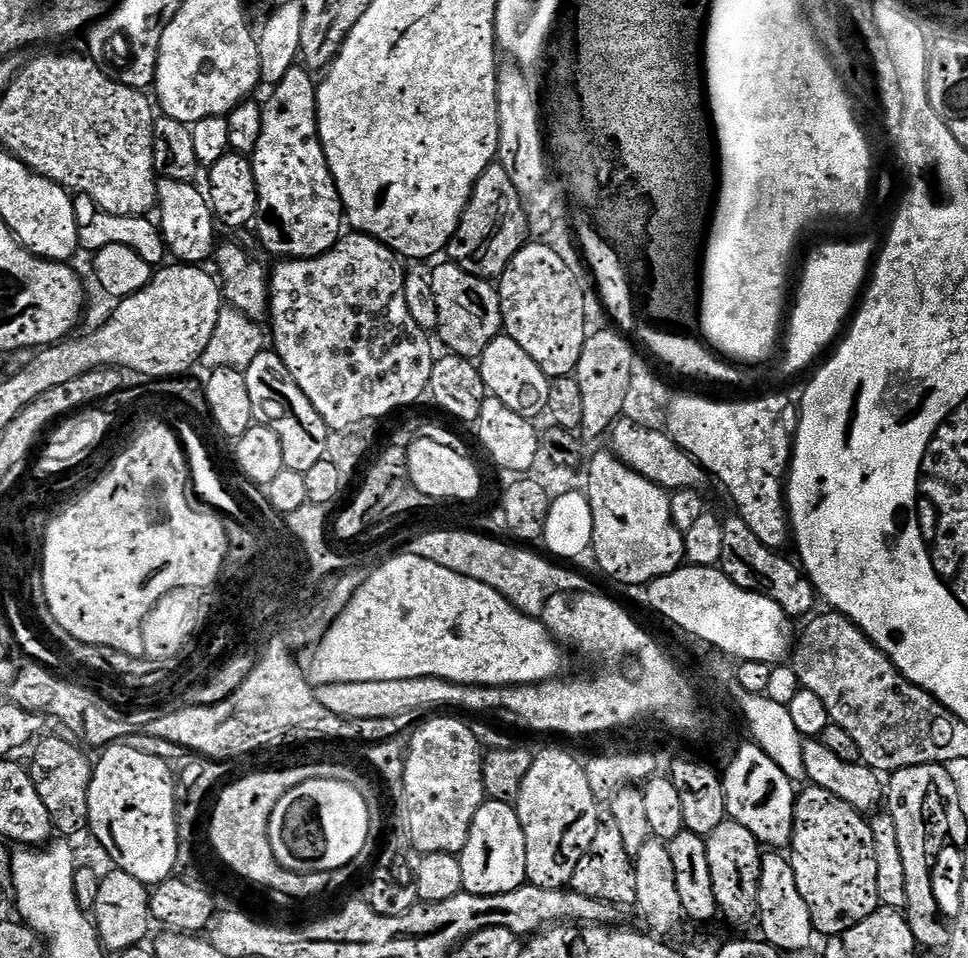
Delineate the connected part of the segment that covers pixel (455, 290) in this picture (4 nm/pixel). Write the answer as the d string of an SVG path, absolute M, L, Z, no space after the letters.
M443 262L430 273L438 308L437 329L440 340L454 356L479 358L504 327L499 291L489 281L478 278L456 264Z

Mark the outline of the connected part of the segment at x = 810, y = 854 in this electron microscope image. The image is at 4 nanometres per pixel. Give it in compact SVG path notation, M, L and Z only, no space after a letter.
M808 786L797 795L790 852L798 894L802 894L819 935L841 936L881 907L872 825L830 790Z

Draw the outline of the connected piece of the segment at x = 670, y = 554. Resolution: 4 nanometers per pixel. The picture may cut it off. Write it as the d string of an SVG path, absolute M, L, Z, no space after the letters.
M604 450L596 457L589 459L588 488L586 495L590 502L590 510L594 518L594 534L592 535L591 555L596 555L596 564L612 580L617 580L622 586L635 584L649 585L659 576L668 575L685 563L684 539L671 517L672 497L665 489L654 482L642 478L633 468L628 468L611 451Z

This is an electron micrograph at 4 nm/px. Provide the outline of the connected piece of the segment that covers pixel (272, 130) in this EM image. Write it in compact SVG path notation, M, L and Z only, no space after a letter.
M289 66L283 69L279 80L275 81L272 97L263 101L262 134L258 146L250 154L254 182L258 190L258 210L254 221L254 235L259 247L262 246L275 258L289 260L309 260L326 254L342 235L340 223L345 223L344 206L326 162L324 147L320 141L320 131L316 121L317 81L304 68Z

